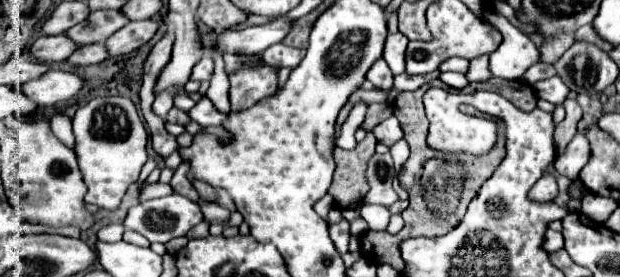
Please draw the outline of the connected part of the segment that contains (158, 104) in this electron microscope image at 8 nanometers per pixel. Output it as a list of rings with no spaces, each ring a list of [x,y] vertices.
[[[169,91],[169,95],[165,97],[165,95],[157,95],[155,97],[155,101],[153,101],[153,105],[151,105],[151,109],[153,109],[153,113],[155,115],[159,115],[159,117],[165,117],[167,115],[167,111],[171,109],[173,105],[171,105],[171,91]]]

